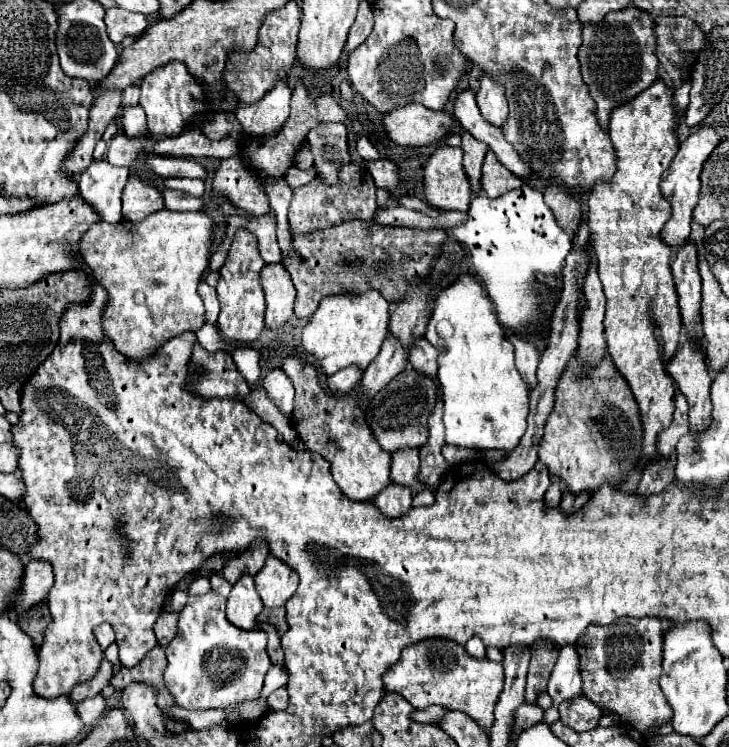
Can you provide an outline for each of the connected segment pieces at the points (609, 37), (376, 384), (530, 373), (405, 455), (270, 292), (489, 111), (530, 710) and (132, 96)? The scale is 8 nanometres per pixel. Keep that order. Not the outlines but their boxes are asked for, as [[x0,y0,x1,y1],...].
[[579,7,657,129],[361,331,407,395],[507,333,539,389],[391,447,427,493],[261,263,295,329],[475,75,507,127],[513,705,543,729],[123,85,139,107]]

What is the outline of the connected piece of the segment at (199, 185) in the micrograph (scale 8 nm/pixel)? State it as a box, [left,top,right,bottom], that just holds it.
[163,179,205,197]

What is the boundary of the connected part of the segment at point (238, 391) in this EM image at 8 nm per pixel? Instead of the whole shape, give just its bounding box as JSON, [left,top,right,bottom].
[189,343,251,401]

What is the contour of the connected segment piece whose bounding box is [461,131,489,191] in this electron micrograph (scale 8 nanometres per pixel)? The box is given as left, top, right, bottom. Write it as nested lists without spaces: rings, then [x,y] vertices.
[[[467,131],[461,133],[461,149],[463,149],[463,167],[465,167],[465,173],[469,175],[469,181],[471,181],[471,187],[473,191],[479,189],[479,177],[481,177],[481,163],[483,163],[483,157],[487,153],[487,145],[477,141],[473,135],[469,135]]]

